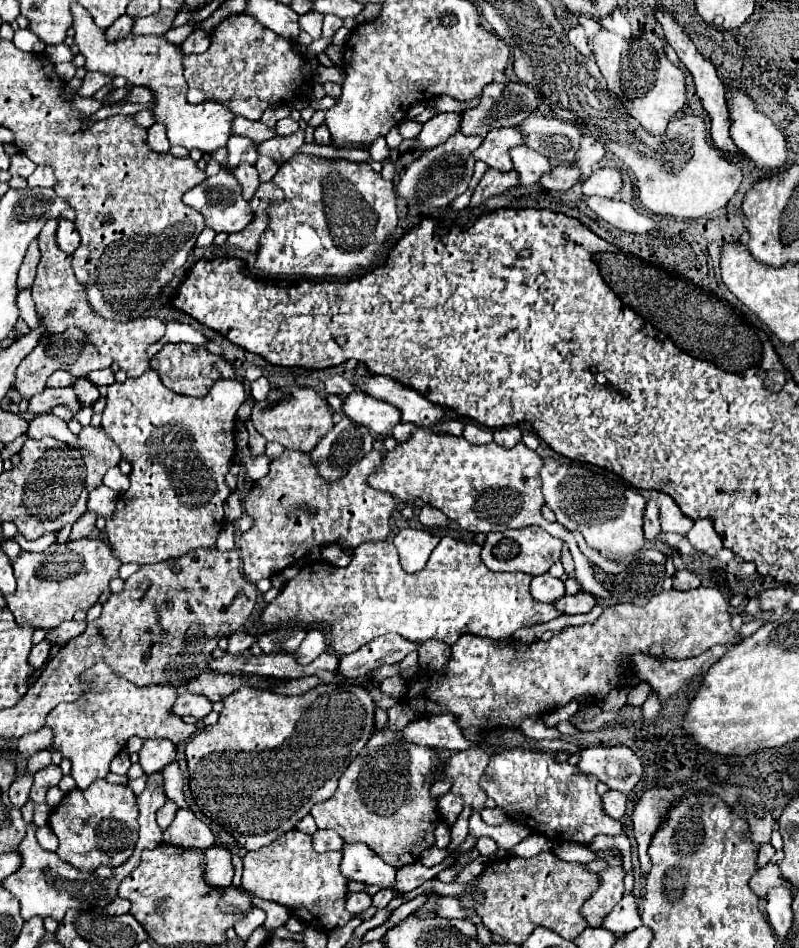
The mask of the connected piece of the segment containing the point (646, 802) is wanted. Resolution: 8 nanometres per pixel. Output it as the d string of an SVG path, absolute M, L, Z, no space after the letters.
M674 785L674 787L654 787L640 793L640 803L632 813L632 821L634 821L634 837L638 841L638 859L640 859L642 875L648 875L652 867L652 861L646 853L652 835L656 833L658 825L664 821L670 803L684 797L684 791L686 789L682 785Z

